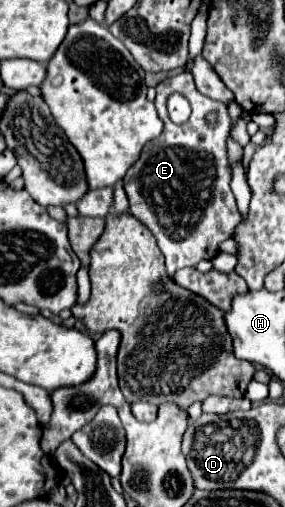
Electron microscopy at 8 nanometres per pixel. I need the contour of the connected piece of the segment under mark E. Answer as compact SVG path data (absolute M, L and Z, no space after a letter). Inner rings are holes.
M190 72L162 80L156 92L156 110L164 120L164 130L142 148L140 158L124 176L124 190L130 200L130 214L150 228L166 258L166 274L174 278L178 268L196 266L200 260L212 260L218 254L220 242L230 238L240 222L240 212L230 190L232 170L226 148L232 122L228 106L200 94ZM172 92L184 94L192 104L190 120L184 124L174 124L168 118L166 98ZM212 110L218 112L218 122L208 126L204 116Z

